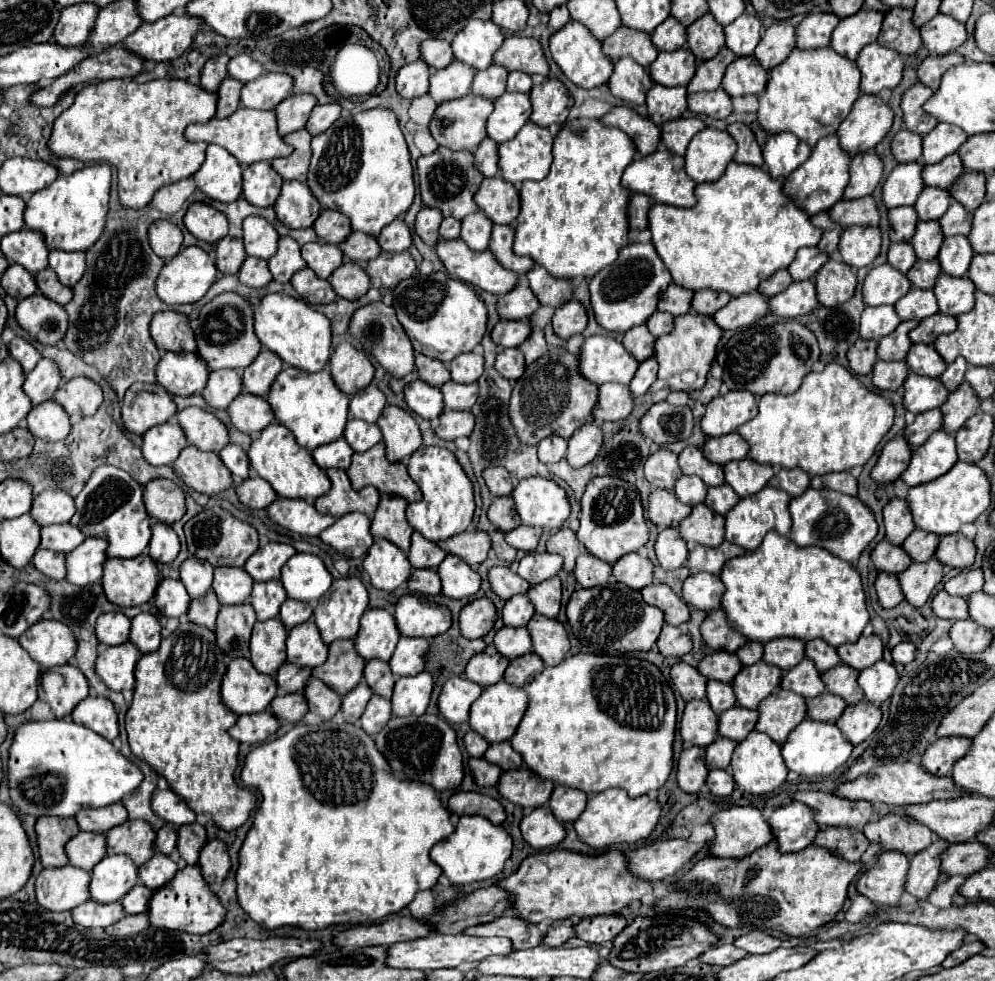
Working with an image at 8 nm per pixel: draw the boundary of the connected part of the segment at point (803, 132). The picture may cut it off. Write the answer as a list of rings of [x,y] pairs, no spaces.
[[[832,47],[812,49],[812,51],[794,49],[784,63],[780,63],[772,69],[772,77],[766,83],[766,89],[758,95],[758,105],[760,105],[758,107],[758,125],[768,135],[782,133],[782,131],[794,133],[800,141],[806,141],[808,145],[814,147],[822,137],[828,137],[828,135],[836,133],[838,125],[850,113],[852,103],[860,95],[858,85],[860,85],[860,71],[854,65],[854,61],[848,61],[846,57],[840,57]]]

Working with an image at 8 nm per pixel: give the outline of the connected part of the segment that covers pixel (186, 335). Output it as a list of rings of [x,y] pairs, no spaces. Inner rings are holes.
[[[156,313],[150,323],[150,335],[162,351],[196,351],[190,319],[184,313]]]

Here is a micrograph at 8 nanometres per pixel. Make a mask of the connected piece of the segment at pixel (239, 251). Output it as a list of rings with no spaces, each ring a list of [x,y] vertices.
[[[224,237],[216,245],[216,267],[222,275],[234,275],[238,273],[242,261],[246,259],[242,239]]]

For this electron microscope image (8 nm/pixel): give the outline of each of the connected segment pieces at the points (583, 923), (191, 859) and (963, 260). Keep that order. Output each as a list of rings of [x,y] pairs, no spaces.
[[[602,915],[592,919],[580,919],[576,925],[576,937],[588,943],[604,943],[614,941],[618,933],[628,925],[624,915]]]
[[[190,823],[190,825],[182,825],[178,829],[178,845],[176,849],[180,851],[182,859],[190,865],[194,865],[198,861],[198,853],[202,849],[202,845],[206,843],[206,831],[200,823]]]
[[[964,235],[946,237],[940,247],[940,253],[938,253],[940,271],[950,277],[964,277],[970,267],[972,255],[974,255],[974,251],[970,249],[968,237],[964,237]]]

